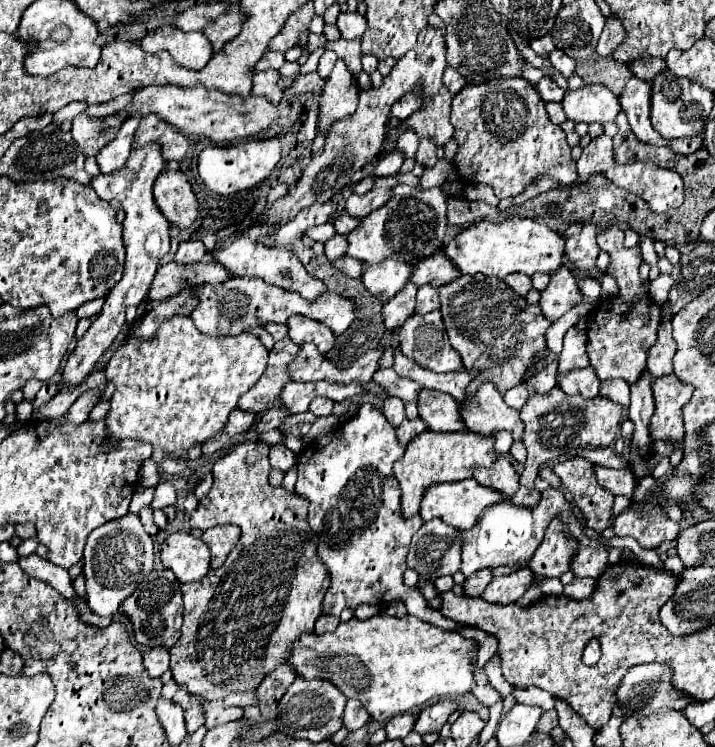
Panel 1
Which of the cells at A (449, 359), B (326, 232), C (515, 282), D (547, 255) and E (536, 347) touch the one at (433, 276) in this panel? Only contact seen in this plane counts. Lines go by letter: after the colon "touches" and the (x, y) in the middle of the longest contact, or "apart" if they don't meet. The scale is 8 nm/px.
A: apart
B: apart
C: apart
D: touches (451, 262)
E: touches (450, 281)

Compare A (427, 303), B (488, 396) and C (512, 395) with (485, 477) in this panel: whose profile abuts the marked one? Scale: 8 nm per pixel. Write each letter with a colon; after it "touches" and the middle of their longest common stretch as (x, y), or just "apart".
A: apart
B: apart
C: apart

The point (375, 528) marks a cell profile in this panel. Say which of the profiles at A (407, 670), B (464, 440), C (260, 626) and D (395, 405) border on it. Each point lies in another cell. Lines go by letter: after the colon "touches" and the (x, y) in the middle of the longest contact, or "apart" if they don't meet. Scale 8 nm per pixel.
A: touches (431, 624)
B: touches (399, 487)
C: touches (316, 547)
D: touches (386, 419)

